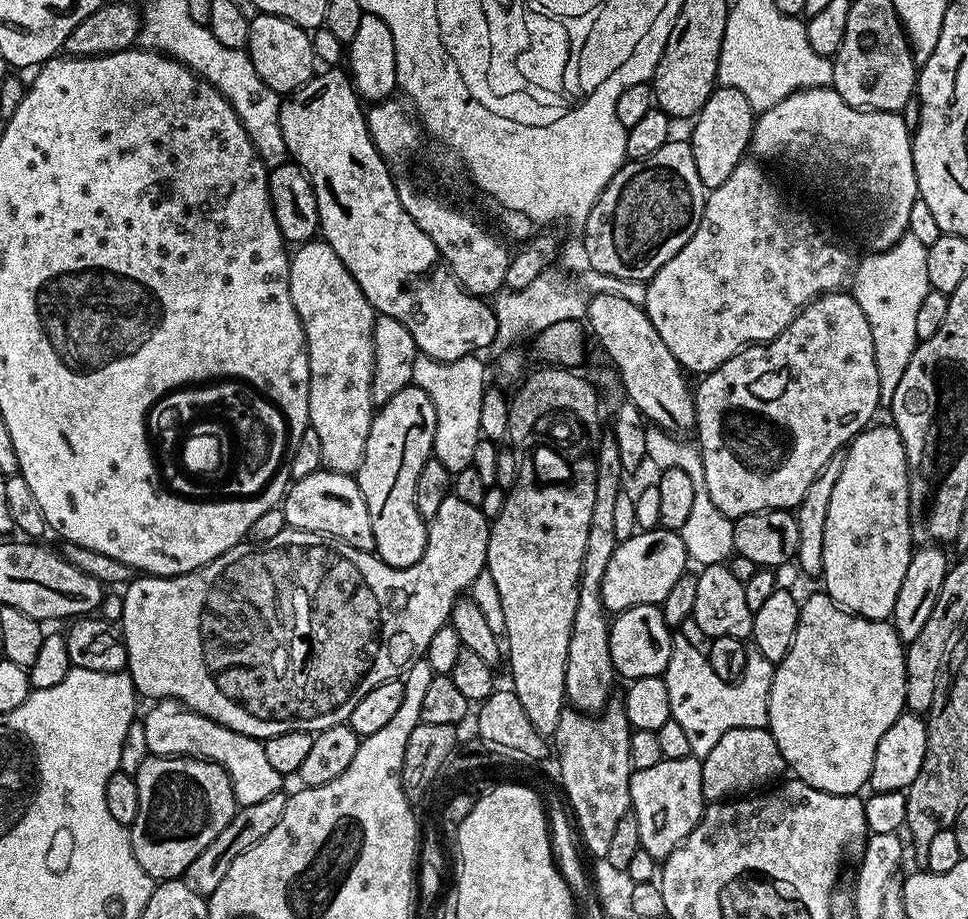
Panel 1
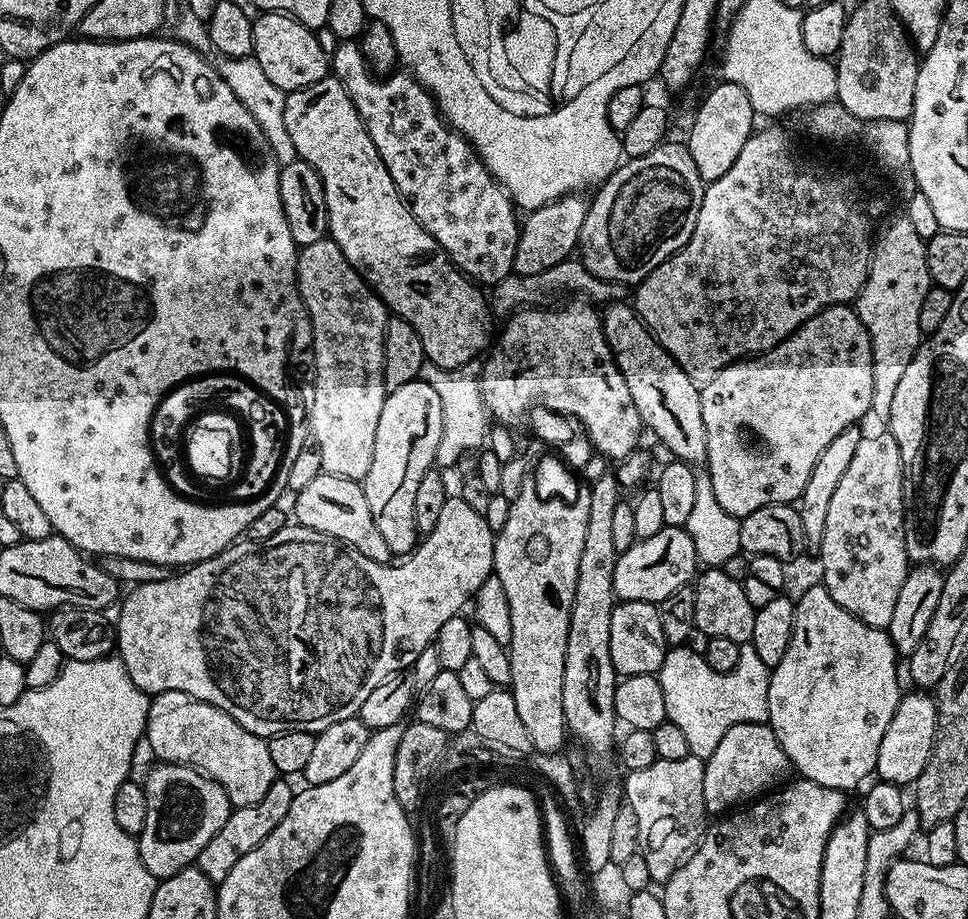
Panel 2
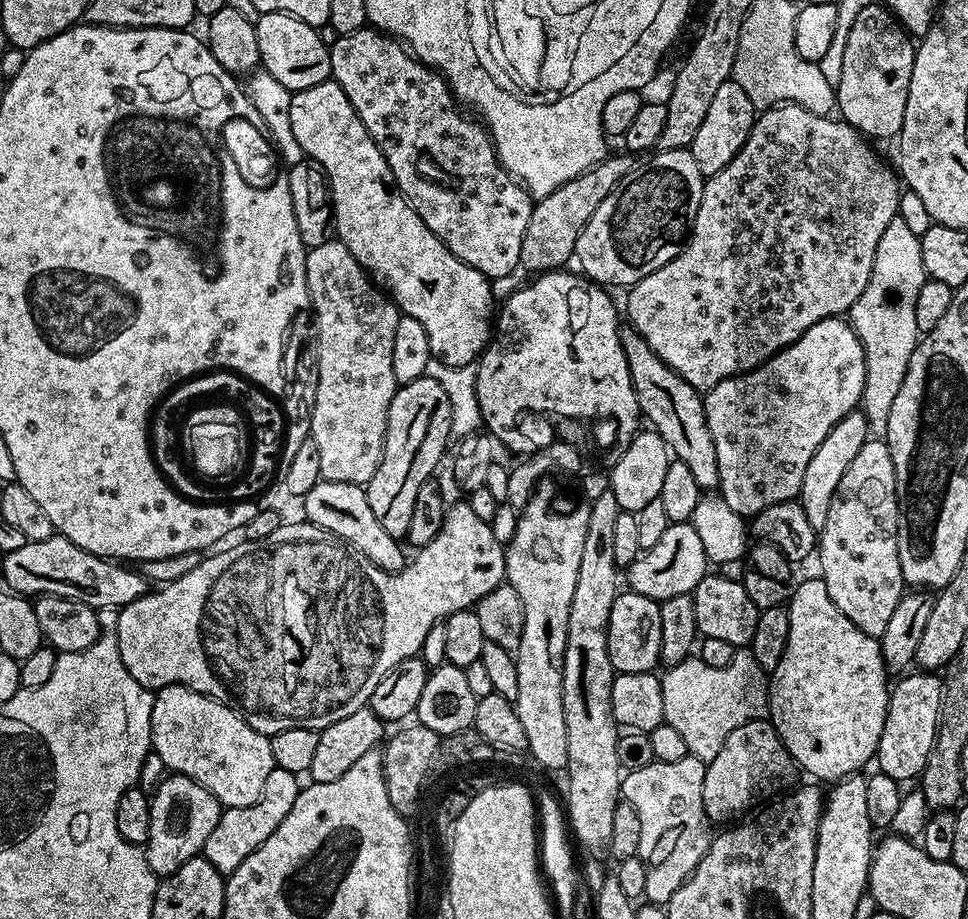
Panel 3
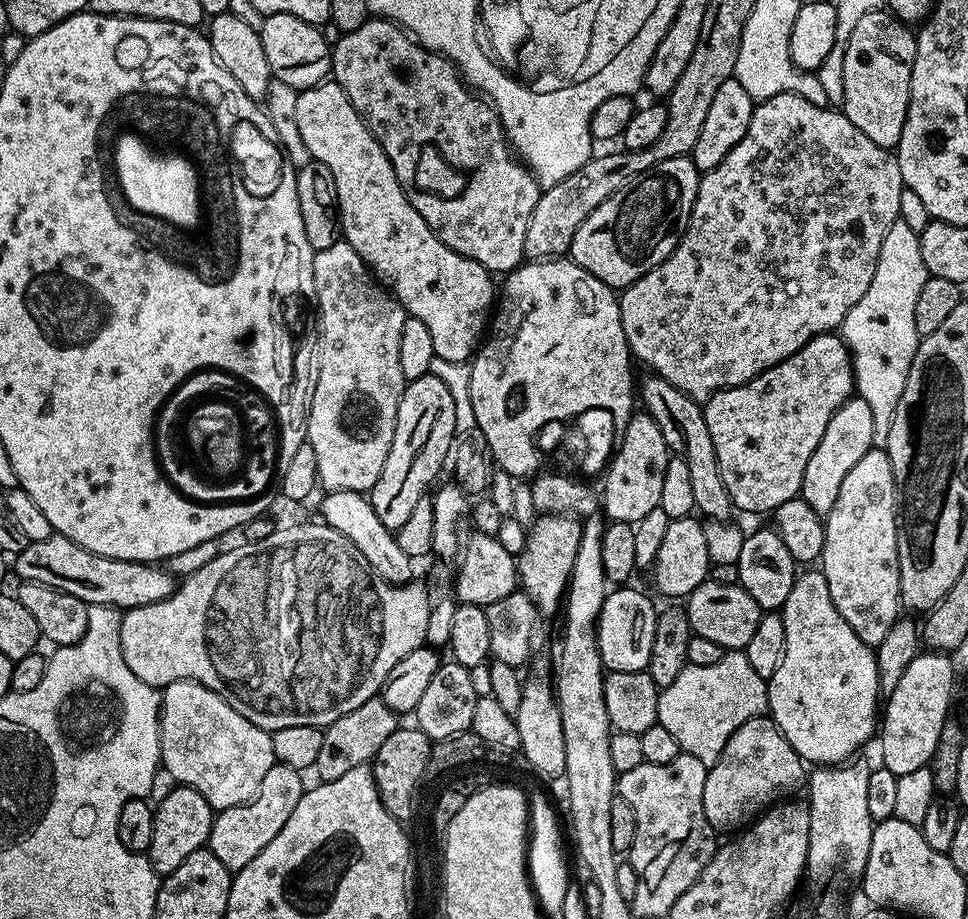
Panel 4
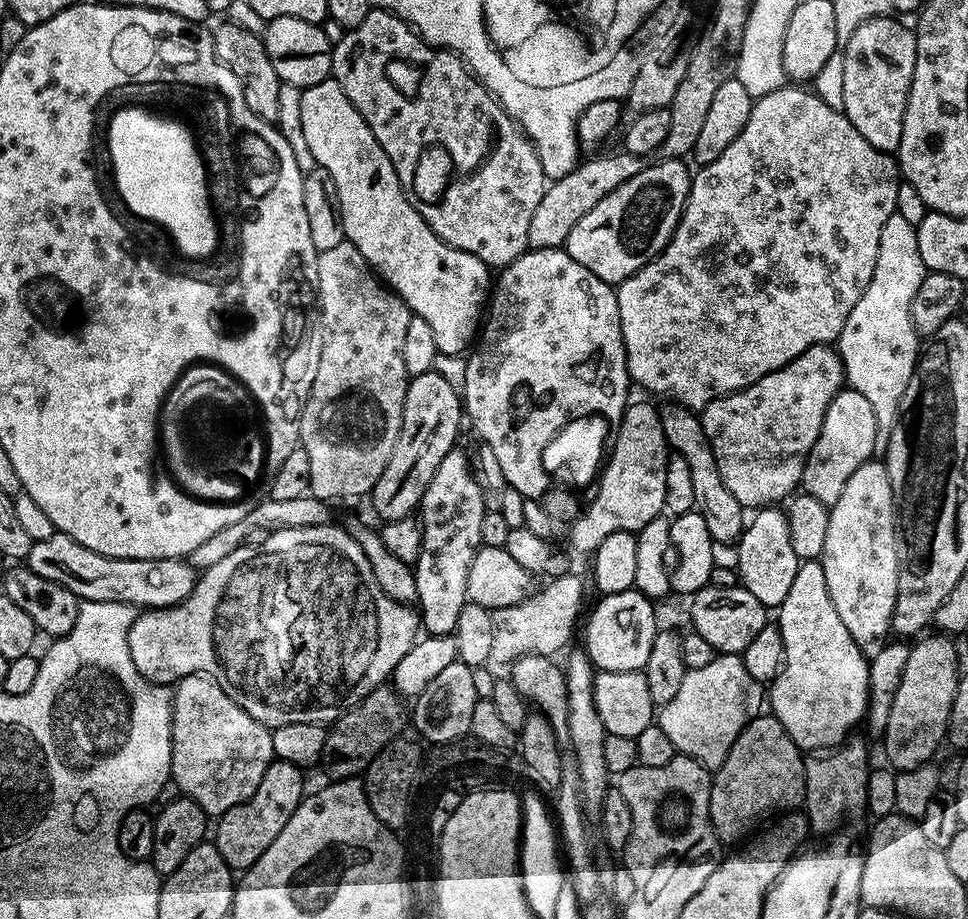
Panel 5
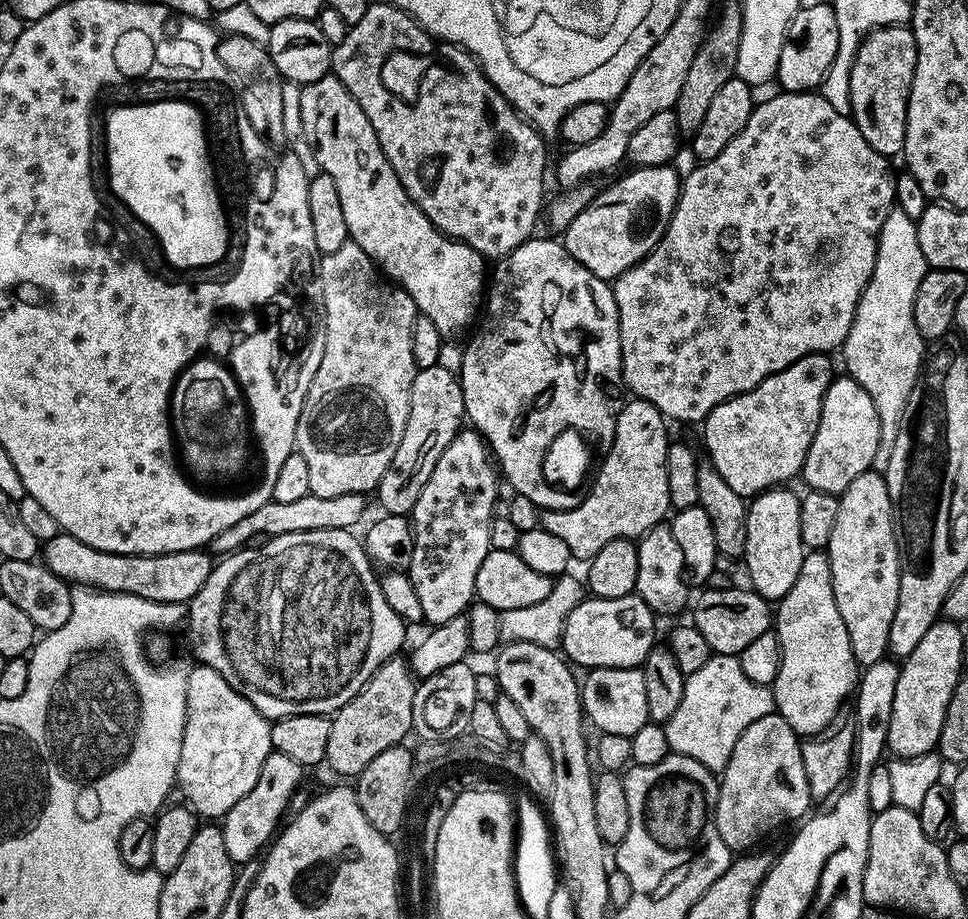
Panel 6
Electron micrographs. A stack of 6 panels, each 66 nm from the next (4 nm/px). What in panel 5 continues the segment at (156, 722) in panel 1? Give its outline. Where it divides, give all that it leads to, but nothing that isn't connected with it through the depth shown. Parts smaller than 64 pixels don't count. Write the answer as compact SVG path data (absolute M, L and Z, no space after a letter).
M197 674L194 676L184 676L181 680L176 681L172 694L172 774L171 779L174 784L181 788L183 795L189 800L198 802L198 806L212 818L223 816L226 810L230 810L234 806L238 806L242 802L246 802L254 794L254 790L258 790L258 782L262 782L262 774L266 774L266 770L272 765L274 757L272 754L272 733L265 724L258 723L254 718L250 718L250 714L246 714L246 710L242 710L242 706L238 706L238 702L234 702L234 698L230 698L230 694L226 694L226 690L222 690L222 686L218 686L218 682L214 682L212 677L207 674Z

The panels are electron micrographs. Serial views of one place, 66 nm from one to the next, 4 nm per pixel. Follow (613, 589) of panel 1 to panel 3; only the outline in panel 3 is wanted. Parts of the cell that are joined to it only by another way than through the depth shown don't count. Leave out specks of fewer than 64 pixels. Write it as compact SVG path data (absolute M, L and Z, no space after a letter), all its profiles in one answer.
M691 522L669 524L666 534L662 534L662 538L654 542L654 546L643 549L642 554L636 557L636 561L628 565L627 587L659 602L666 598L674 598L678 594L691 594L698 586L698 582L702 582L709 568L706 550L702 550L702 541L698 539L698 533Z

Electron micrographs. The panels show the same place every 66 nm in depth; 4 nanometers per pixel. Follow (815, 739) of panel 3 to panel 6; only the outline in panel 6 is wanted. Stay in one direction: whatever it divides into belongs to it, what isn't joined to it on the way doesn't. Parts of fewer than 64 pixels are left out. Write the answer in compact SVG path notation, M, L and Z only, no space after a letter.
M805 551L802 570L798 570L794 586L790 586L790 590L779 600L775 609L774 631L780 640L780 669L776 681L770 685L776 699L776 711L782 718L786 718L786 722L790 722L797 736L819 736L841 715L839 712L844 699L847 696L849 699L855 693L858 683L858 665L850 646L850 634L846 630L846 622L842 622L842 614L838 614L838 602L834 602L827 551Z

